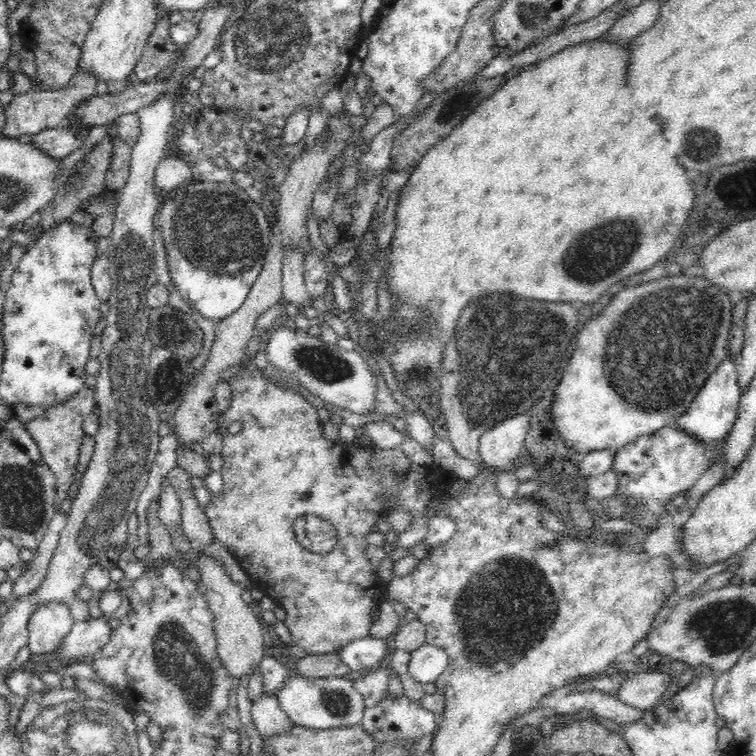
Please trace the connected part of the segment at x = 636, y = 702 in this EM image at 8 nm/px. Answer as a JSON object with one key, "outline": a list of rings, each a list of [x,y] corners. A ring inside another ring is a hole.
{"outline":[[[642,671],[628,675],[618,691],[617,699],[638,710],[657,705],[672,682],[671,671]]]}

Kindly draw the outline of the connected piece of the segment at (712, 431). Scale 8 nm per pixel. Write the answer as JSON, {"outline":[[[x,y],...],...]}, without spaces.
{"outline":[[[728,350],[728,356],[714,369],[714,372],[703,382],[698,394],[694,397],[691,406],[680,416],[676,427],[696,437],[696,441],[704,445],[715,445],[723,441],[730,434],[739,412],[741,402],[741,390],[738,384],[738,362],[732,359]]]}

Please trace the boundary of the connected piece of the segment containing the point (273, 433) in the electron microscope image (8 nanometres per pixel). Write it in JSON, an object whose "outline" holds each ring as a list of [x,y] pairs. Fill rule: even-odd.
{"outline":[[[253,360],[246,361],[241,367],[237,369],[237,373],[229,380],[231,386],[232,403],[230,408],[222,414],[219,414],[219,428],[217,432],[222,434],[223,448],[221,450],[221,457],[223,458],[223,466],[220,471],[223,476],[224,490],[220,490],[220,494],[212,496],[209,504],[203,508],[206,517],[208,517],[208,523],[212,527],[212,533],[214,533],[214,540],[223,542],[228,547],[228,550],[232,550],[230,554],[238,561],[241,568],[245,571],[250,578],[253,586],[263,592],[265,596],[270,596],[276,604],[281,606],[286,611],[286,617],[284,619],[285,625],[288,627],[294,644],[303,648],[308,655],[319,655],[336,653],[343,646],[346,646],[348,642],[355,641],[357,638],[364,638],[370,636],[370,628],[375,623],[372,620],[372,608],[380,606],[380,598],[384,593],[384,586],[386,582],[380,581],[376,572],[373,572],[370,568],[370,561],[366,555],[366,549],[368,543],[365,539],[366,534],[369,532],[376,532],[377,528],[374,525],[376,520],[386,520],[386,517],[392,513],[389,510],[391,502],[397,495],[397,486],[401,481],[401,478],[405,475],[405,472],[398,472],[392,467],[378,467],[377,469],[370,469],[368,467],[368,461],[372,458],[372,454],[376,451],[380,451],[379,448],[363,448],[359,447],[359,444],[353,442],[345,443],[340,439],[334,442],[326,440],[322,435],[322,423],[318,420],[318,411],[314,406],[309,404],[307,400],[292,391],[292,389],[286,389],[286,386],[282,387],[279,383],[274,383],[270,379],[267,379],[260,372]],[[232,422],[239,422],[239,432],[236,434],[230,434],[228,426]],[[313,514],[322,520],[330,521],[338,531],[337,542],[334,550],[328,552],[328,554],[314,554],[310,552],[296,540],[297,536],[294,534],[294,520],[304,515]]]}

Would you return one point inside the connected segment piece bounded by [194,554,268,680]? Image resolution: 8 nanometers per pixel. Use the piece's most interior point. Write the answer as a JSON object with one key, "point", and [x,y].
{"point":[240,645]}

